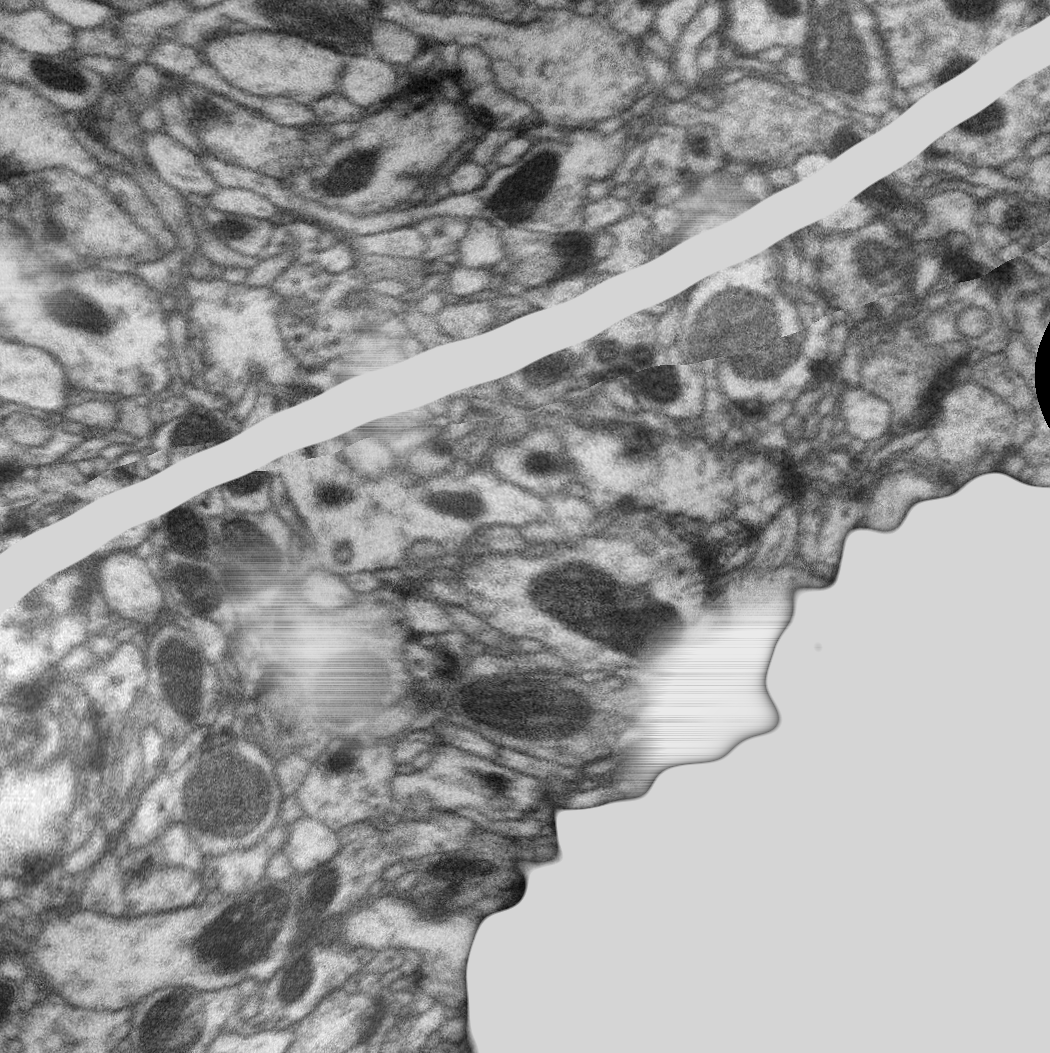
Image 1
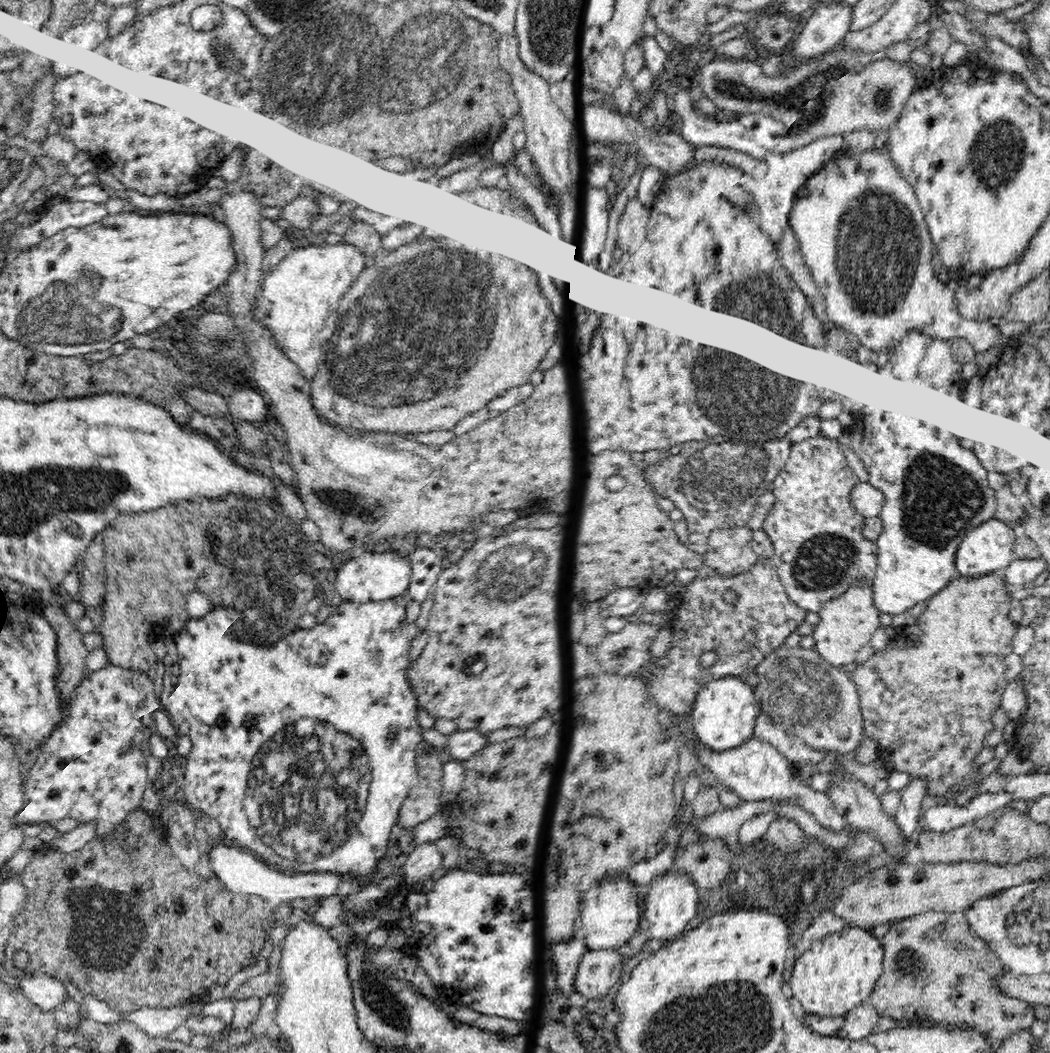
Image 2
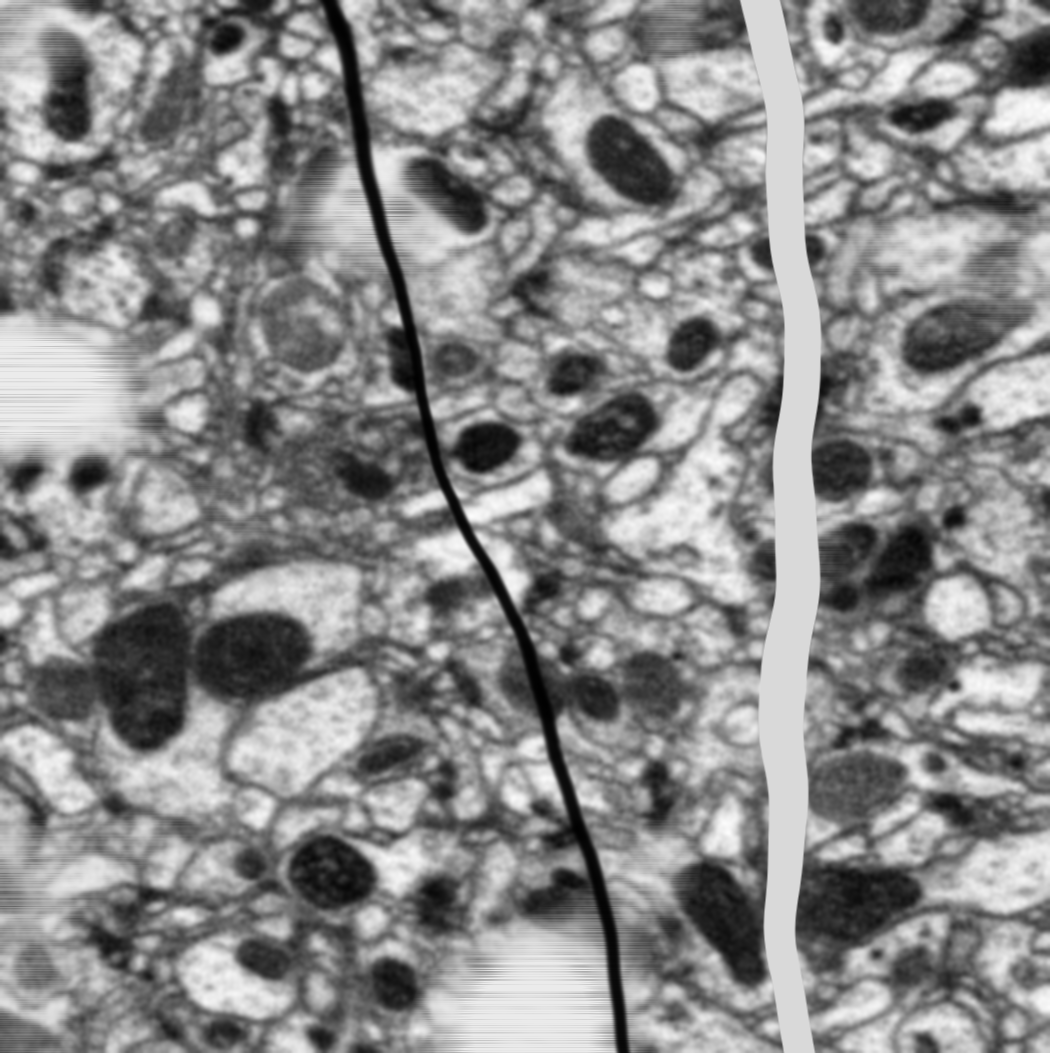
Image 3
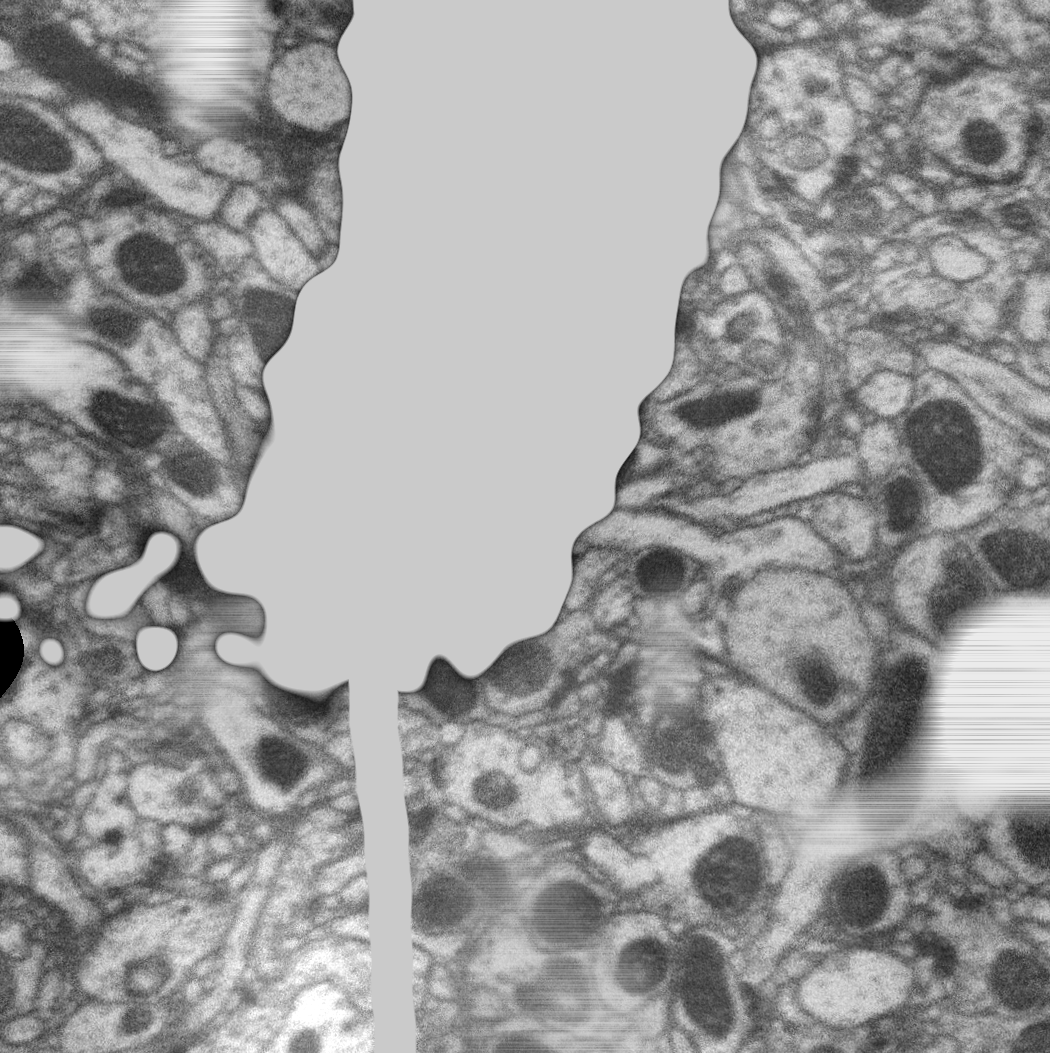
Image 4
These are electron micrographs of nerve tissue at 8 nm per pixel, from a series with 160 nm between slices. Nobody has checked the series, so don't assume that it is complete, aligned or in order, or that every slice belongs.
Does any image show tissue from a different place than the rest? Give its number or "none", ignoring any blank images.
2

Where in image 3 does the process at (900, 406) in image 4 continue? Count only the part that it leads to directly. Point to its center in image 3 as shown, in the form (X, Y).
(191, 413)

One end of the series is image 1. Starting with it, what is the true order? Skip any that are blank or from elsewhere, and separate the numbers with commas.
1, 3, 4

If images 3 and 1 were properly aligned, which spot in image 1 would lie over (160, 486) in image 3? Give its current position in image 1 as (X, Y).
(897, 484)

